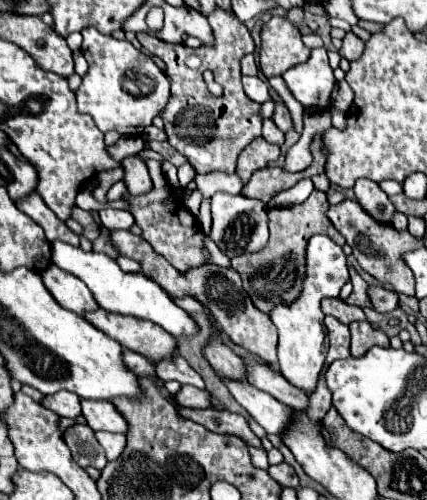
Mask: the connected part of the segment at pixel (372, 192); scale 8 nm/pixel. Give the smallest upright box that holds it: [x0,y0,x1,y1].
[353,178,395,220]

